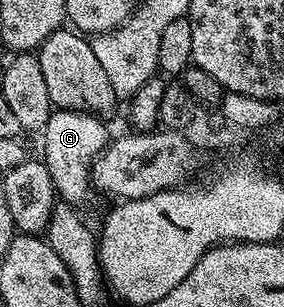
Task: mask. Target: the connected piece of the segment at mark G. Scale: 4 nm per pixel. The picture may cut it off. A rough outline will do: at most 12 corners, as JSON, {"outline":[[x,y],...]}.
{"outline":[[57,109],[43,160],[62,202],[91,193],[91,159],[111,140],[102,118]]}

